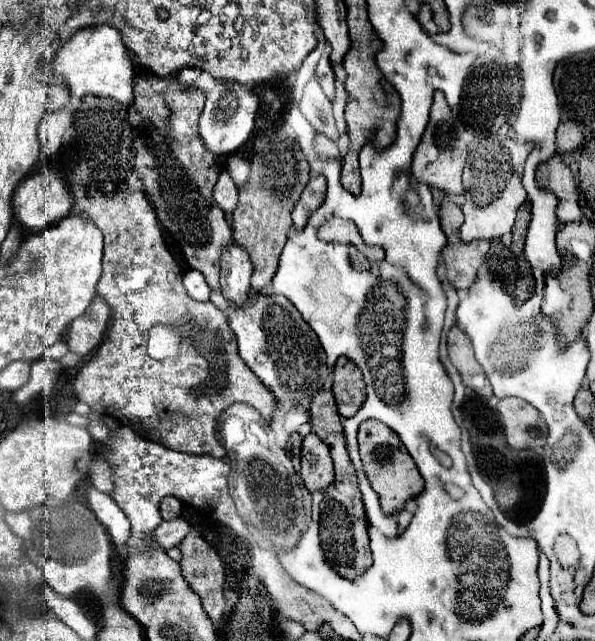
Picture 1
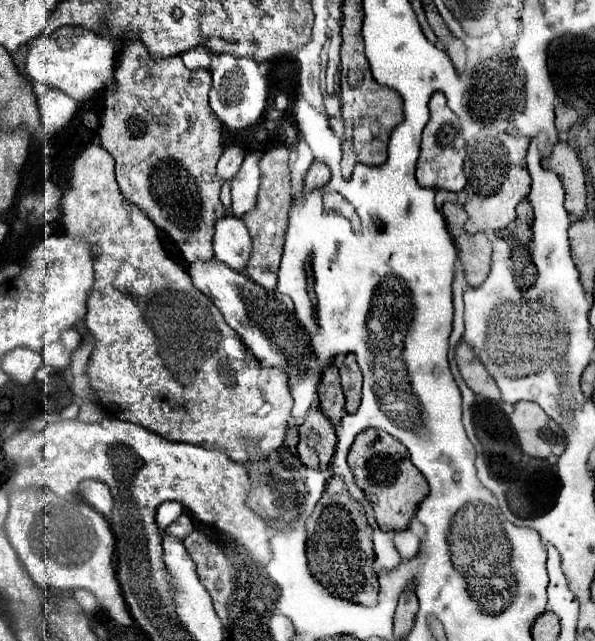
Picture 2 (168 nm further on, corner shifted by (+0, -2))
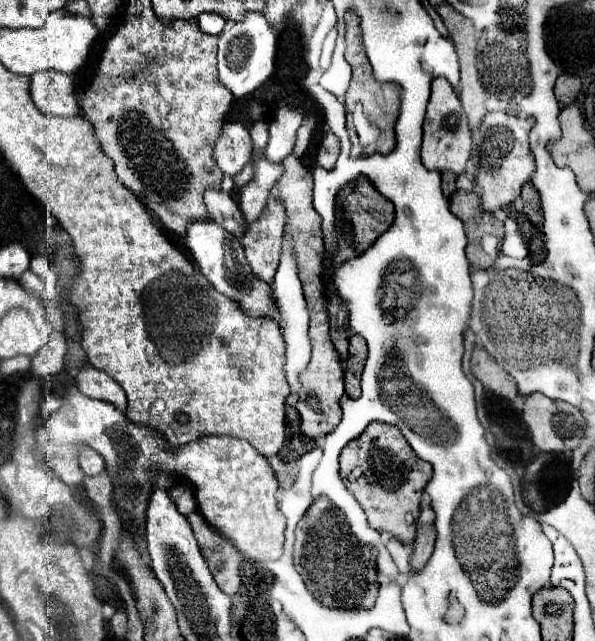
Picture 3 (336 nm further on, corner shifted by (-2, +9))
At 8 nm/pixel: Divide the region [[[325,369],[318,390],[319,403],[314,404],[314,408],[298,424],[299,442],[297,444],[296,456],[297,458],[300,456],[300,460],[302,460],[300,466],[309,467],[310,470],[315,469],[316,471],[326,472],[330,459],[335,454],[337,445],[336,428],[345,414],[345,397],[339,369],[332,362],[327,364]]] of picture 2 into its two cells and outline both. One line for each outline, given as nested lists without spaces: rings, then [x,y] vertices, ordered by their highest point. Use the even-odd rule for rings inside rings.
[[[332,362],[325,369],[318,390],[319,405],[323,414],[337,427],[345,414],[345,397],[339,369]]]
[[[319,403],[314,404],[314,408],[298,424],[299,442],[296,456],[300,456],[302,460],[300,466],[309,467],[310,470],[327,471],[337,445],[336,428],[323,414]]]

